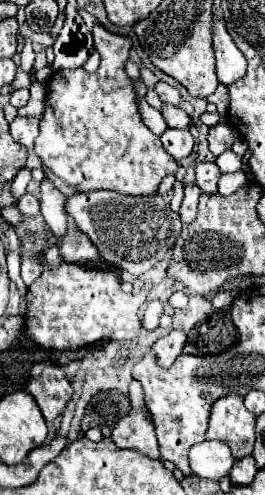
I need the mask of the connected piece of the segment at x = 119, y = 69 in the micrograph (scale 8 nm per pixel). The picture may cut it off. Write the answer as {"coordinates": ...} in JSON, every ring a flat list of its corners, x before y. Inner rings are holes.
{"coordinates":[[96,24,94,46,100,52,100,68,94,74,88,74,82,68,54,72,50,80,50,90,46,96,46,112,40,120,40,134,36,138,34,150,40,156,40,160,58,178,62,178,70,186,76,186,78,192,114,190,114,192,130,194,130,196,156,194,162,178,166,174,176,174,178,166,174,158,162,148,158,136,154,136,140,120,136,92,132,88,130,78,124,72,124,62,128,60,132,42,128,36,112,34,100,24]]}

